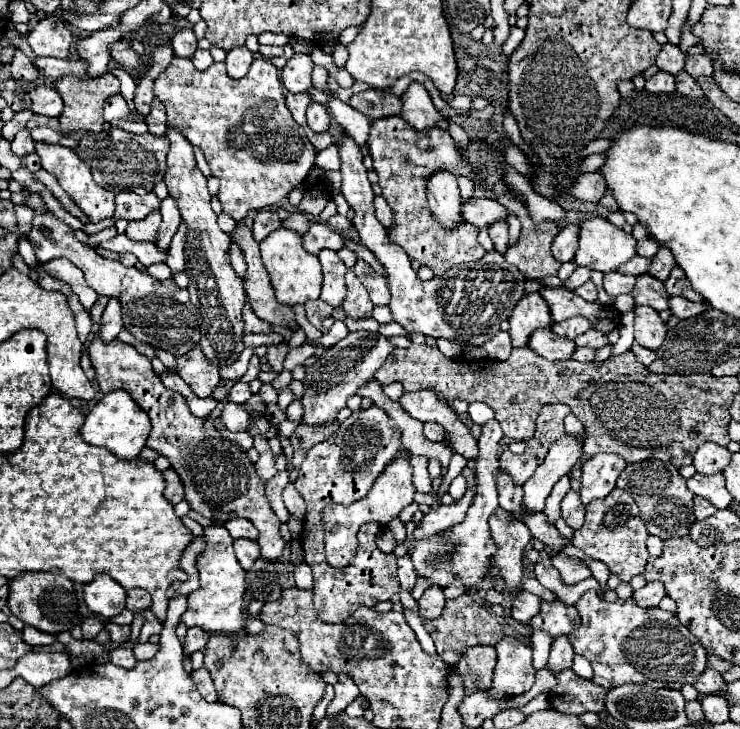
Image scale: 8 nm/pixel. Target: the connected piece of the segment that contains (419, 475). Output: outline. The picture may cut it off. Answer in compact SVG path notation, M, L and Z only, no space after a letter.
M411 455L411 467L413 467L413 485L419 493L431 493L431 477L427 473L427 457L415 457Z

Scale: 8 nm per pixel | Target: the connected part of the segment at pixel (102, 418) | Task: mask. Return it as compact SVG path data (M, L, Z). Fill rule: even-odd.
M111 391L107 393L93 409L91 413L85 417L85 423L81 427L81 437L89 443L89 445L97 445L97 447L105 447L109 449L115 457L123 459L123 461L131 461L137 459L141 449L145 447L147 435L151 431L151 423L147 419L147 413L127 395L127 391Z

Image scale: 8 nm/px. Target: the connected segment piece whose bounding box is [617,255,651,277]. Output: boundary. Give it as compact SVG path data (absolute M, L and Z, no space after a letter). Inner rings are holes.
M635 255L633 259L629 259L627 263L623 263L617 271L619 273L623 273L625 275L625 271L627 271L627 275L633 275L633 277L637 277L637 275L643 275L643 273L647 273L647 267L649 267L649 263L651 263L651 259L643 259L643 257L639 257L639 255Z

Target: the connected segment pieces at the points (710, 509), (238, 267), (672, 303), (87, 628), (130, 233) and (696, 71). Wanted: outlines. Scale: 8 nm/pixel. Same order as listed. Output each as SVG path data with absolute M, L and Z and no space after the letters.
M695 497L695 517L697 519L707 519L709 515L713 515L717 509L703 497Z
M235 243L231 245L231 265L235 267L235 271L237 271L237 275L245 275L245 269L247 269L247 265L245 265L245 259L243 259L243 253L239 251L239 247L235 247Z
M669 297L669 309L675 317L689 319L689 317L695 317L695 315L703 313L707 309L707 305L705 303L691 303L683 297Z
M89 617L89 619L85 619L83 621L83 625L81 625L81 629L83 629L83 635L85 635L85 639L95 639L97 637L97 633L103 629L103 621L101 619L97 619L97 617Z
M155 211L151 215L147 215L147 219L143 219L143 221L129 221L125 235L133 241L155 243L155 233L159 229L159 219L161 219L161 215L159 215L159 211Z
M689 55L687 63L685 63L685 71L697 79L701 75L711 75L713 73L713 65L711 59L707 55Z

